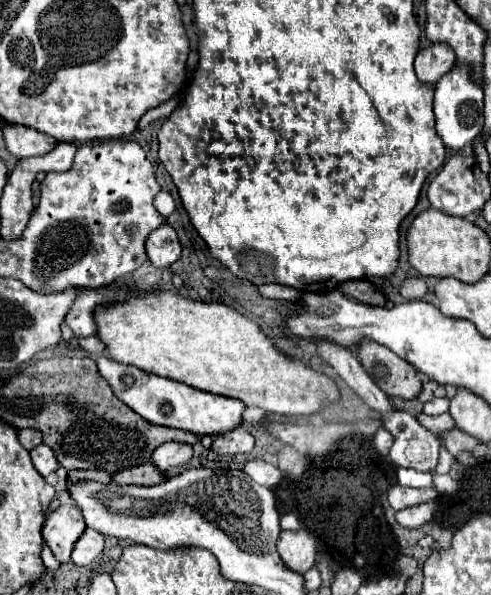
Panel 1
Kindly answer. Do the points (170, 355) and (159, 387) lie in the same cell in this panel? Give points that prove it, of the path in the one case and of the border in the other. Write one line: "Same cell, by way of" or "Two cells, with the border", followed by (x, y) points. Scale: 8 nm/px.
Two cells, with the border (137, 367), (145, 372), (157, 374), (157, 376), (162, 376), (163, 378), (170, 378), (172, 381), (182, 382), (189, 386)

